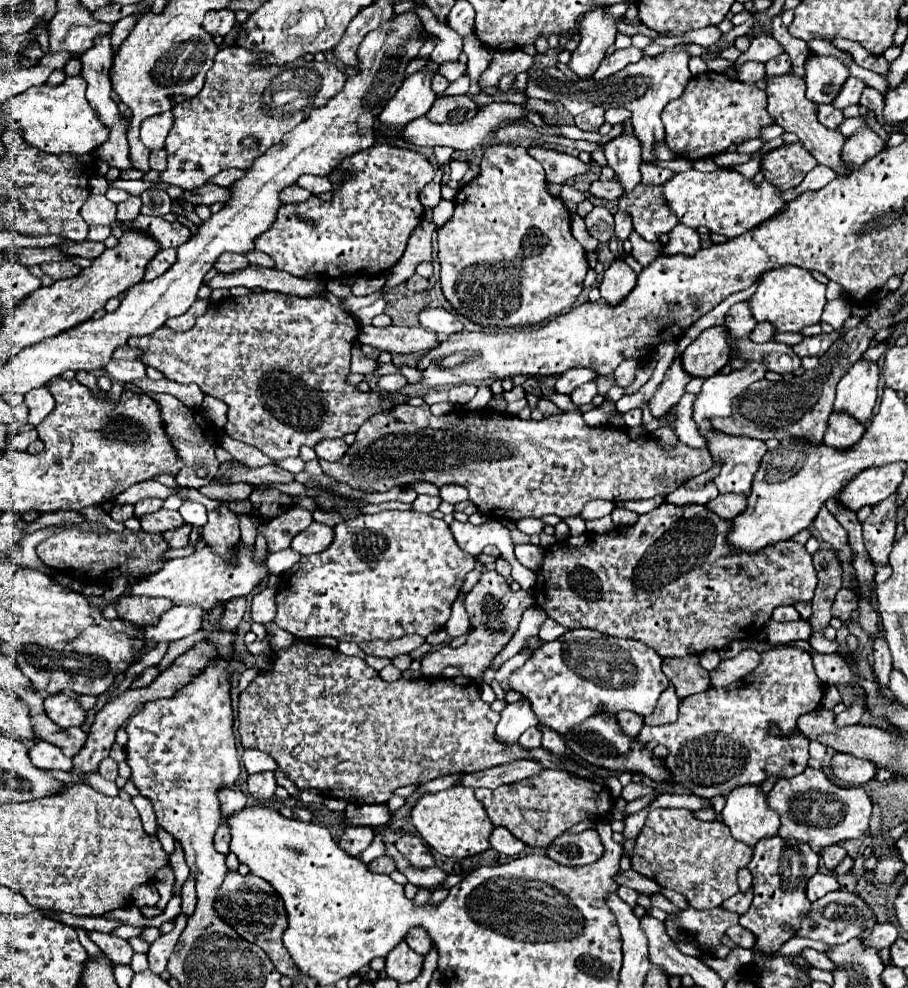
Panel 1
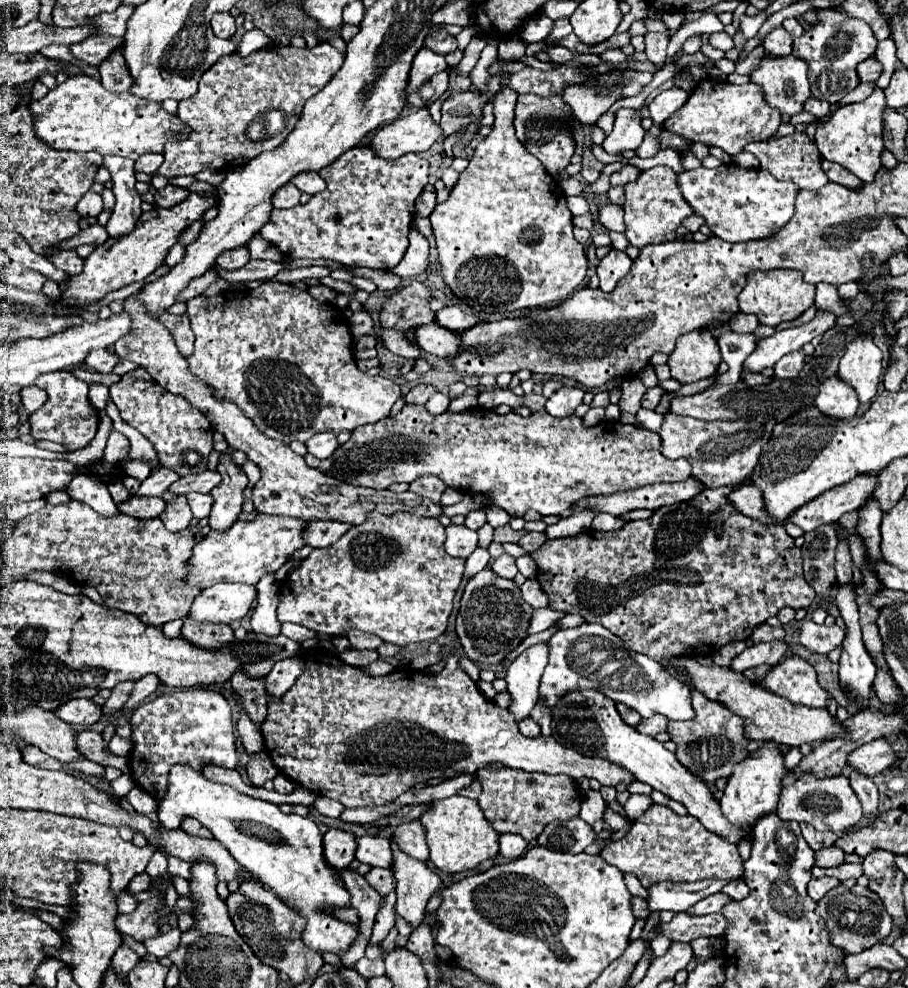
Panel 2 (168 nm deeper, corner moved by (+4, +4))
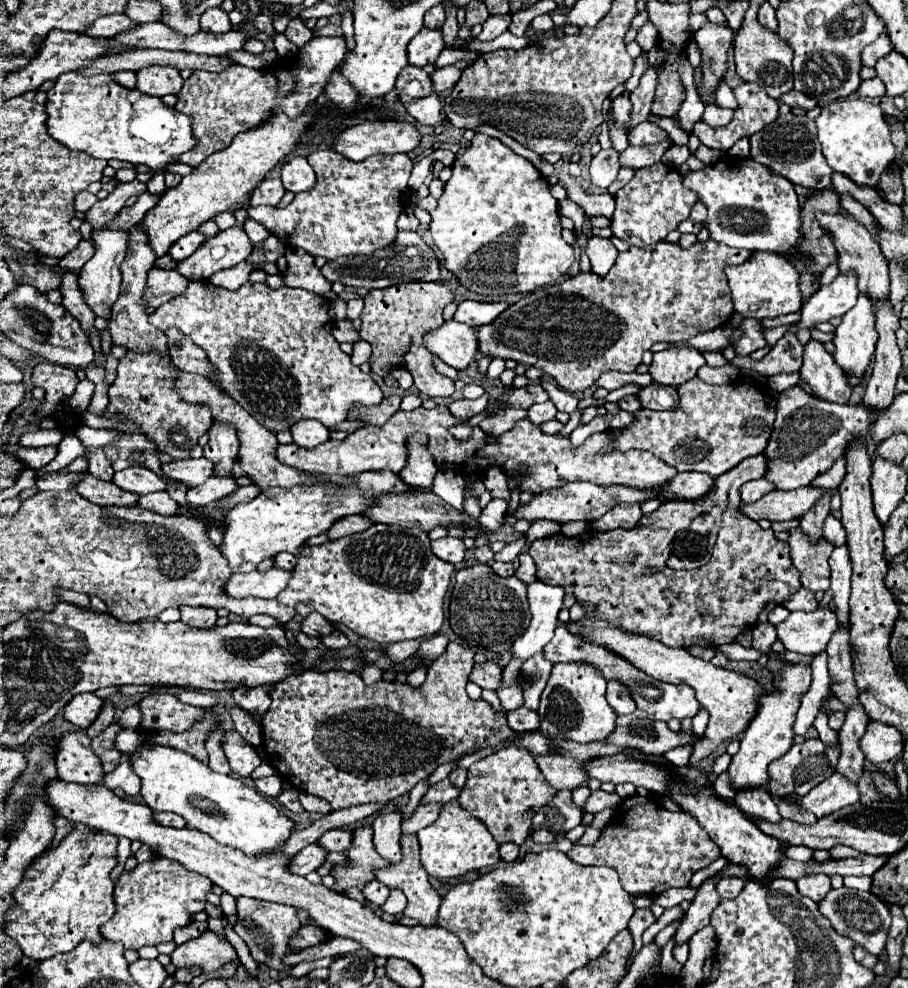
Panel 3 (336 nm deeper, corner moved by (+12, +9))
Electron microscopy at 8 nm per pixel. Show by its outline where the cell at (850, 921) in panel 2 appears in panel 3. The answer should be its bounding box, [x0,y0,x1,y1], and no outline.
[819,886,891,956]

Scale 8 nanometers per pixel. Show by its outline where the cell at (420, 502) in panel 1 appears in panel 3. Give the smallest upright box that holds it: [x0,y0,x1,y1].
[401,434,437,490]

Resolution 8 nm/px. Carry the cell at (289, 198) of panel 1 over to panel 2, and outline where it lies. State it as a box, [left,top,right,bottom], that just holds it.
[273,183,301,209]

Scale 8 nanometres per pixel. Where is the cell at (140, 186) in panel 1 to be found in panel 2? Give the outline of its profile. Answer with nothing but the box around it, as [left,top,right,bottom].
[151,43,345,179]

